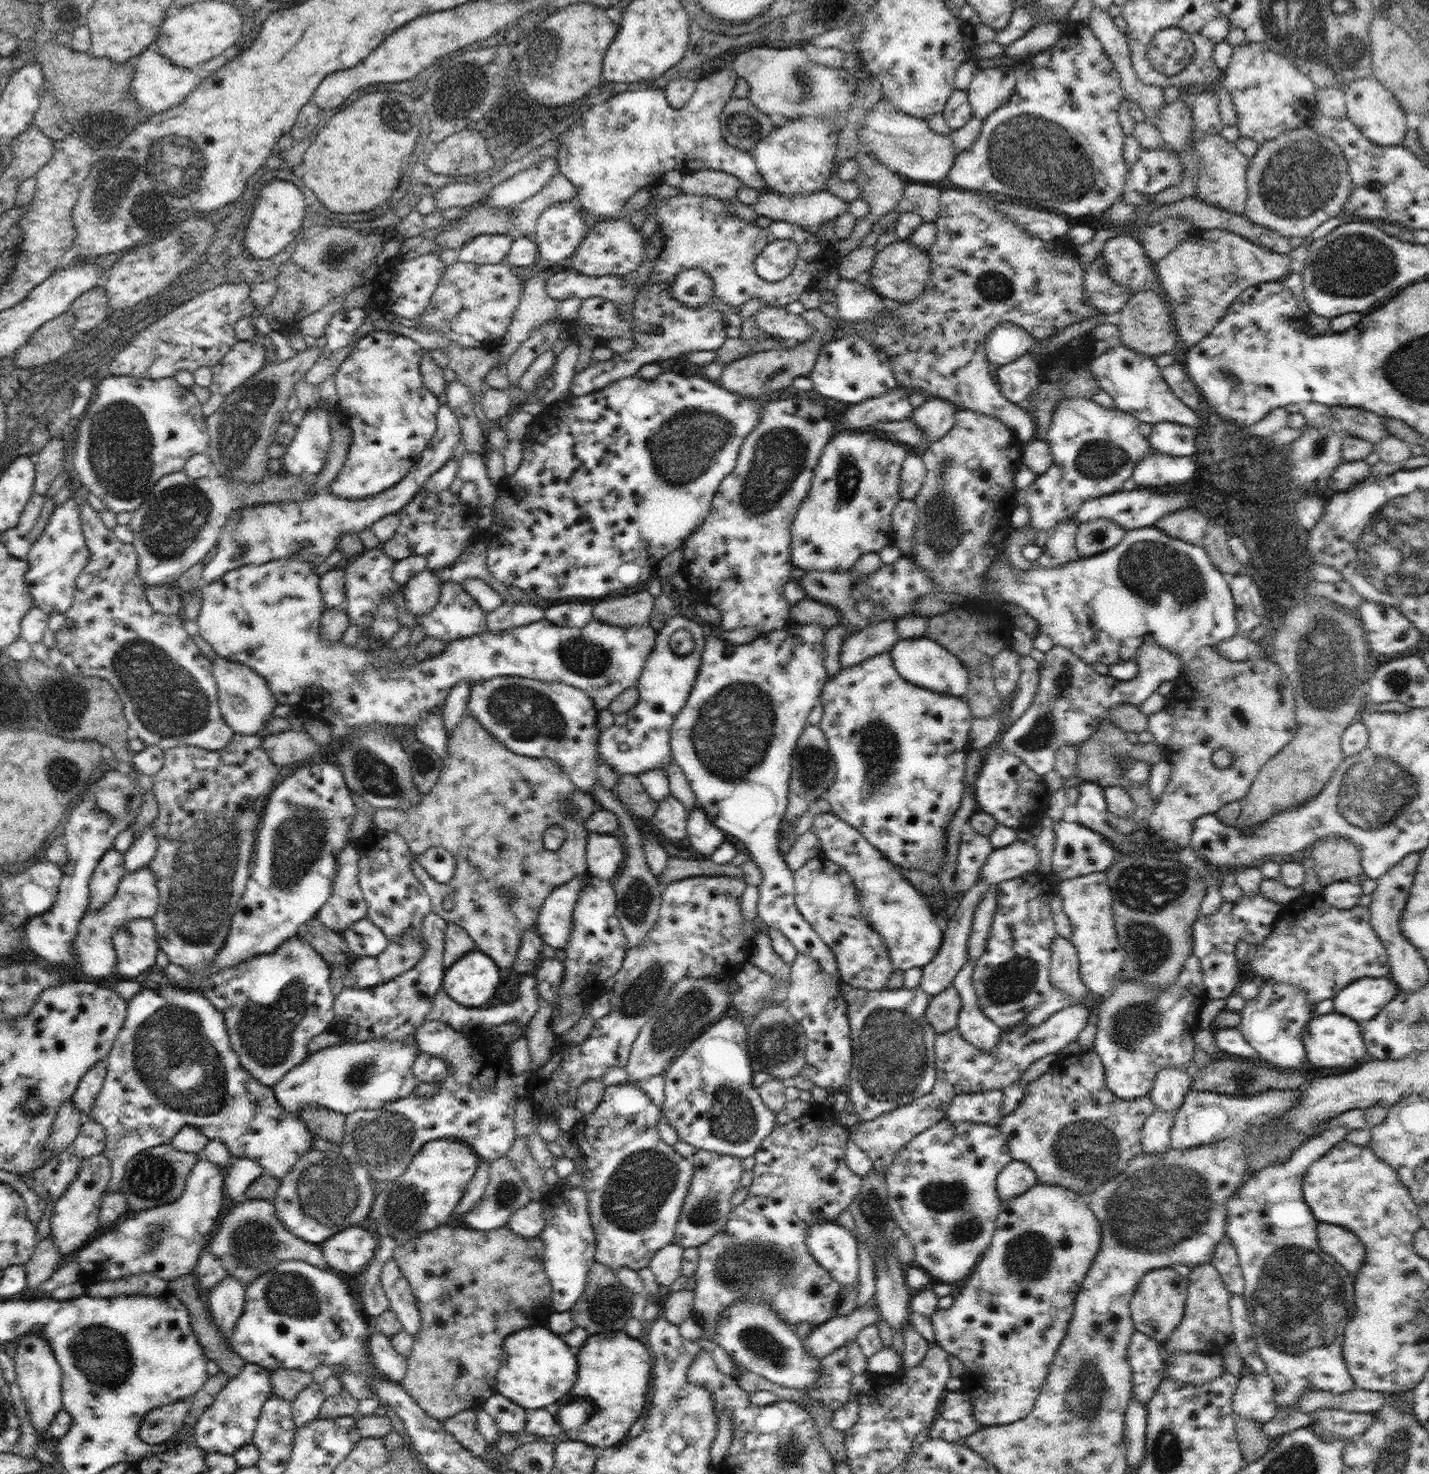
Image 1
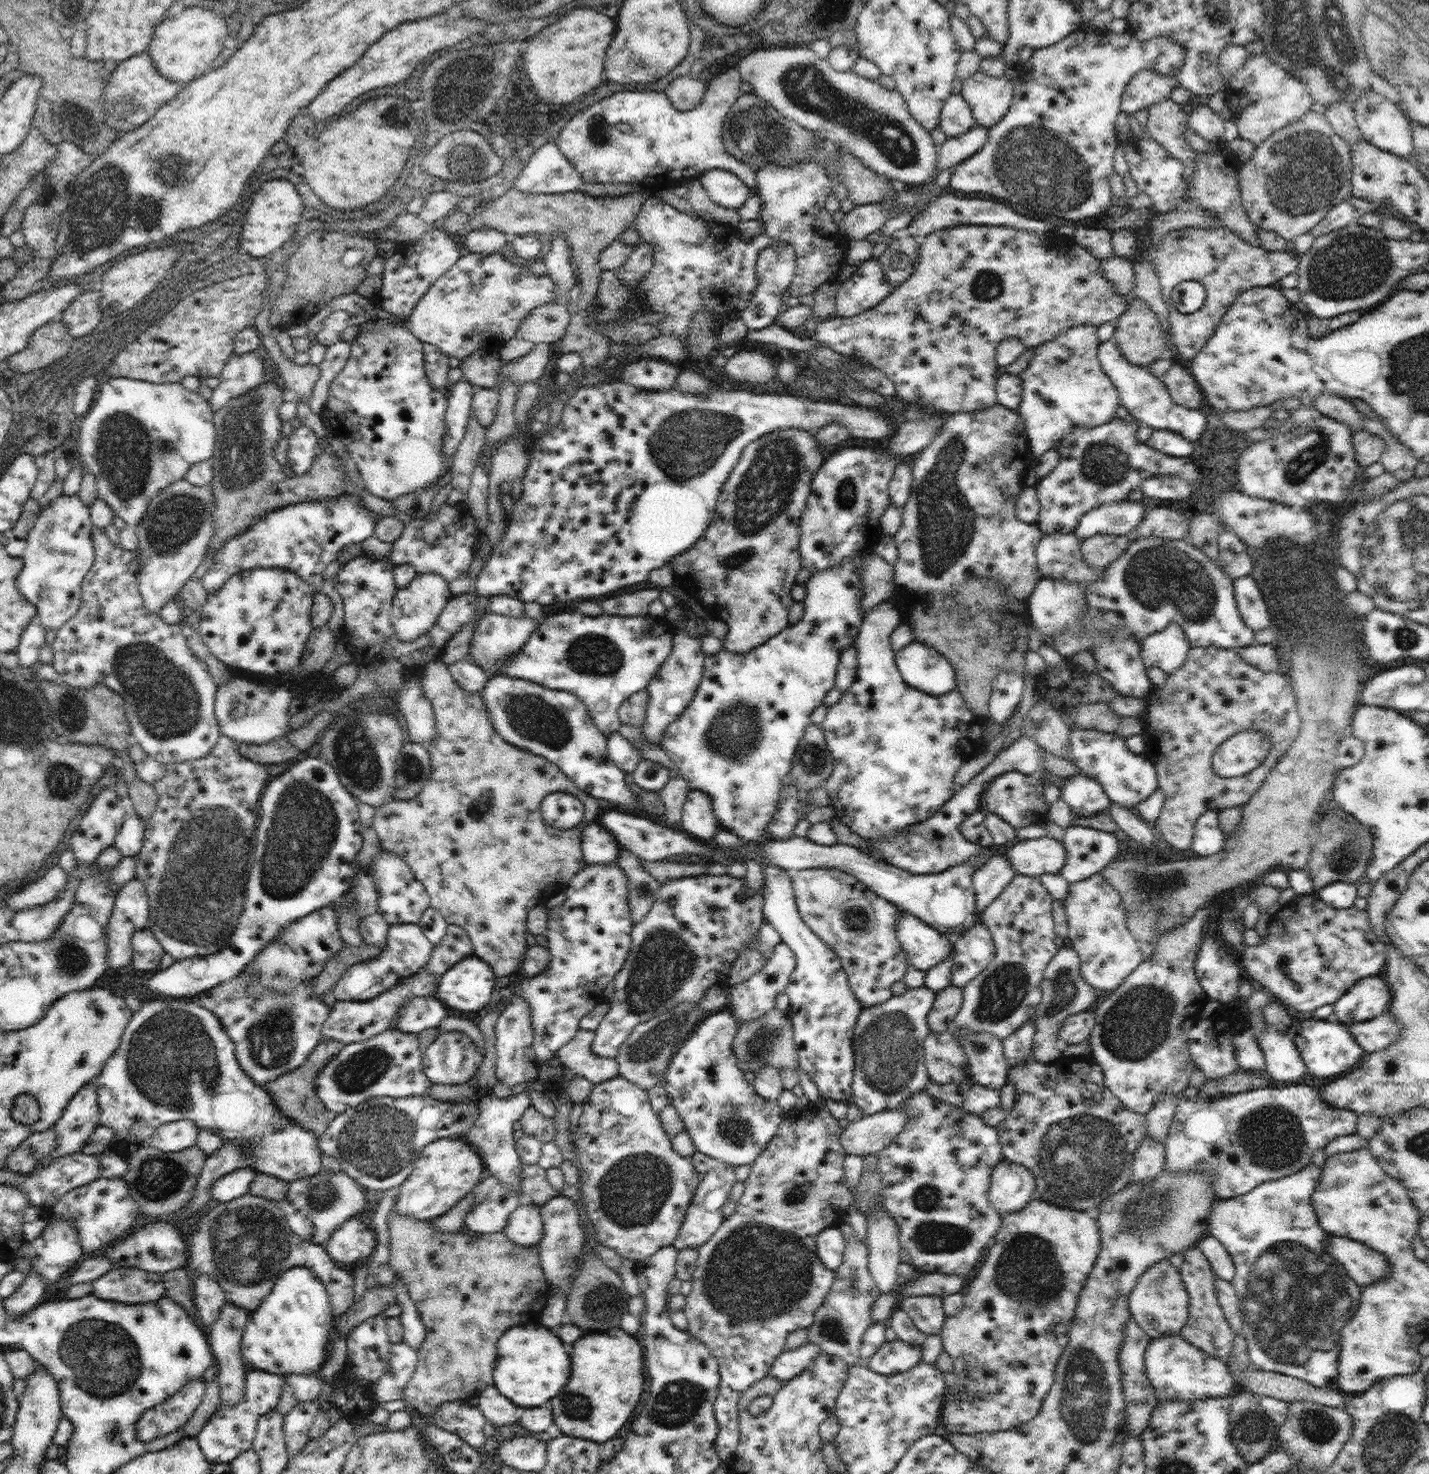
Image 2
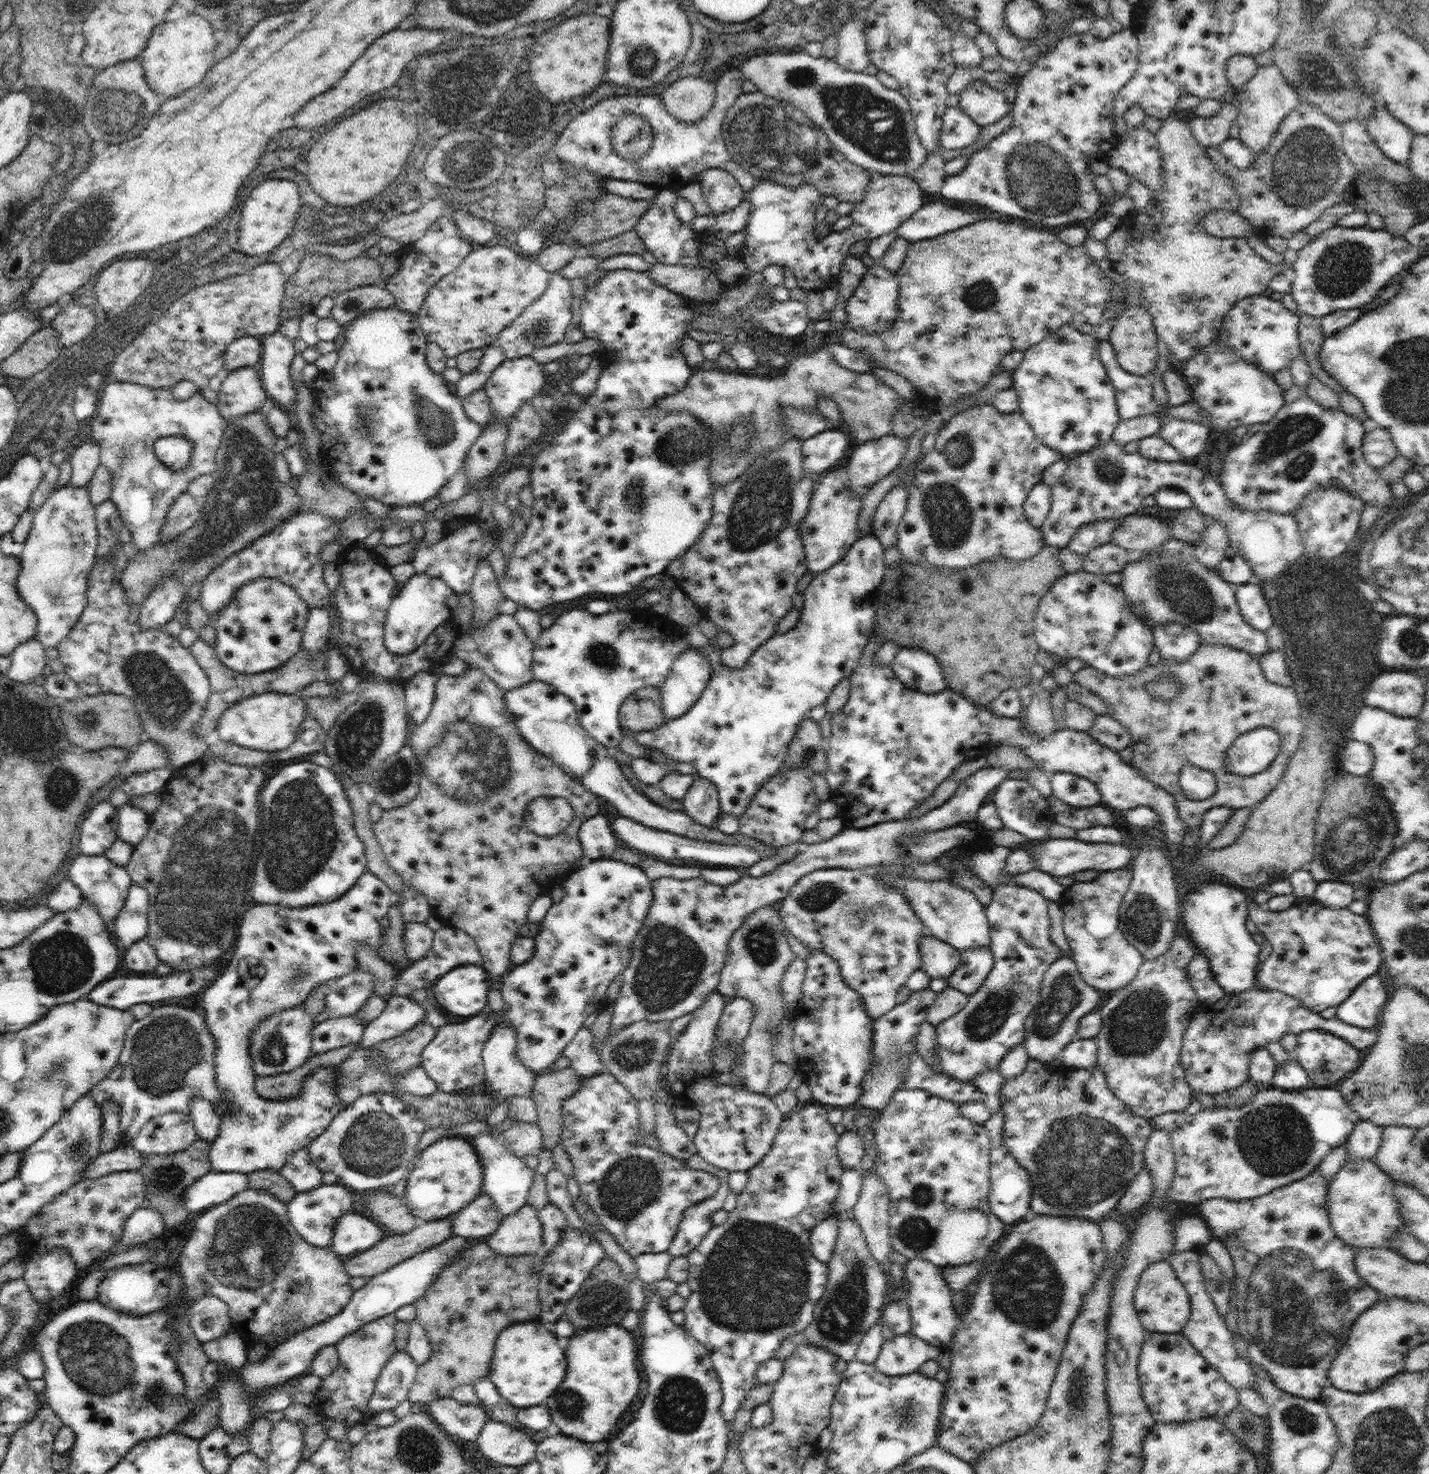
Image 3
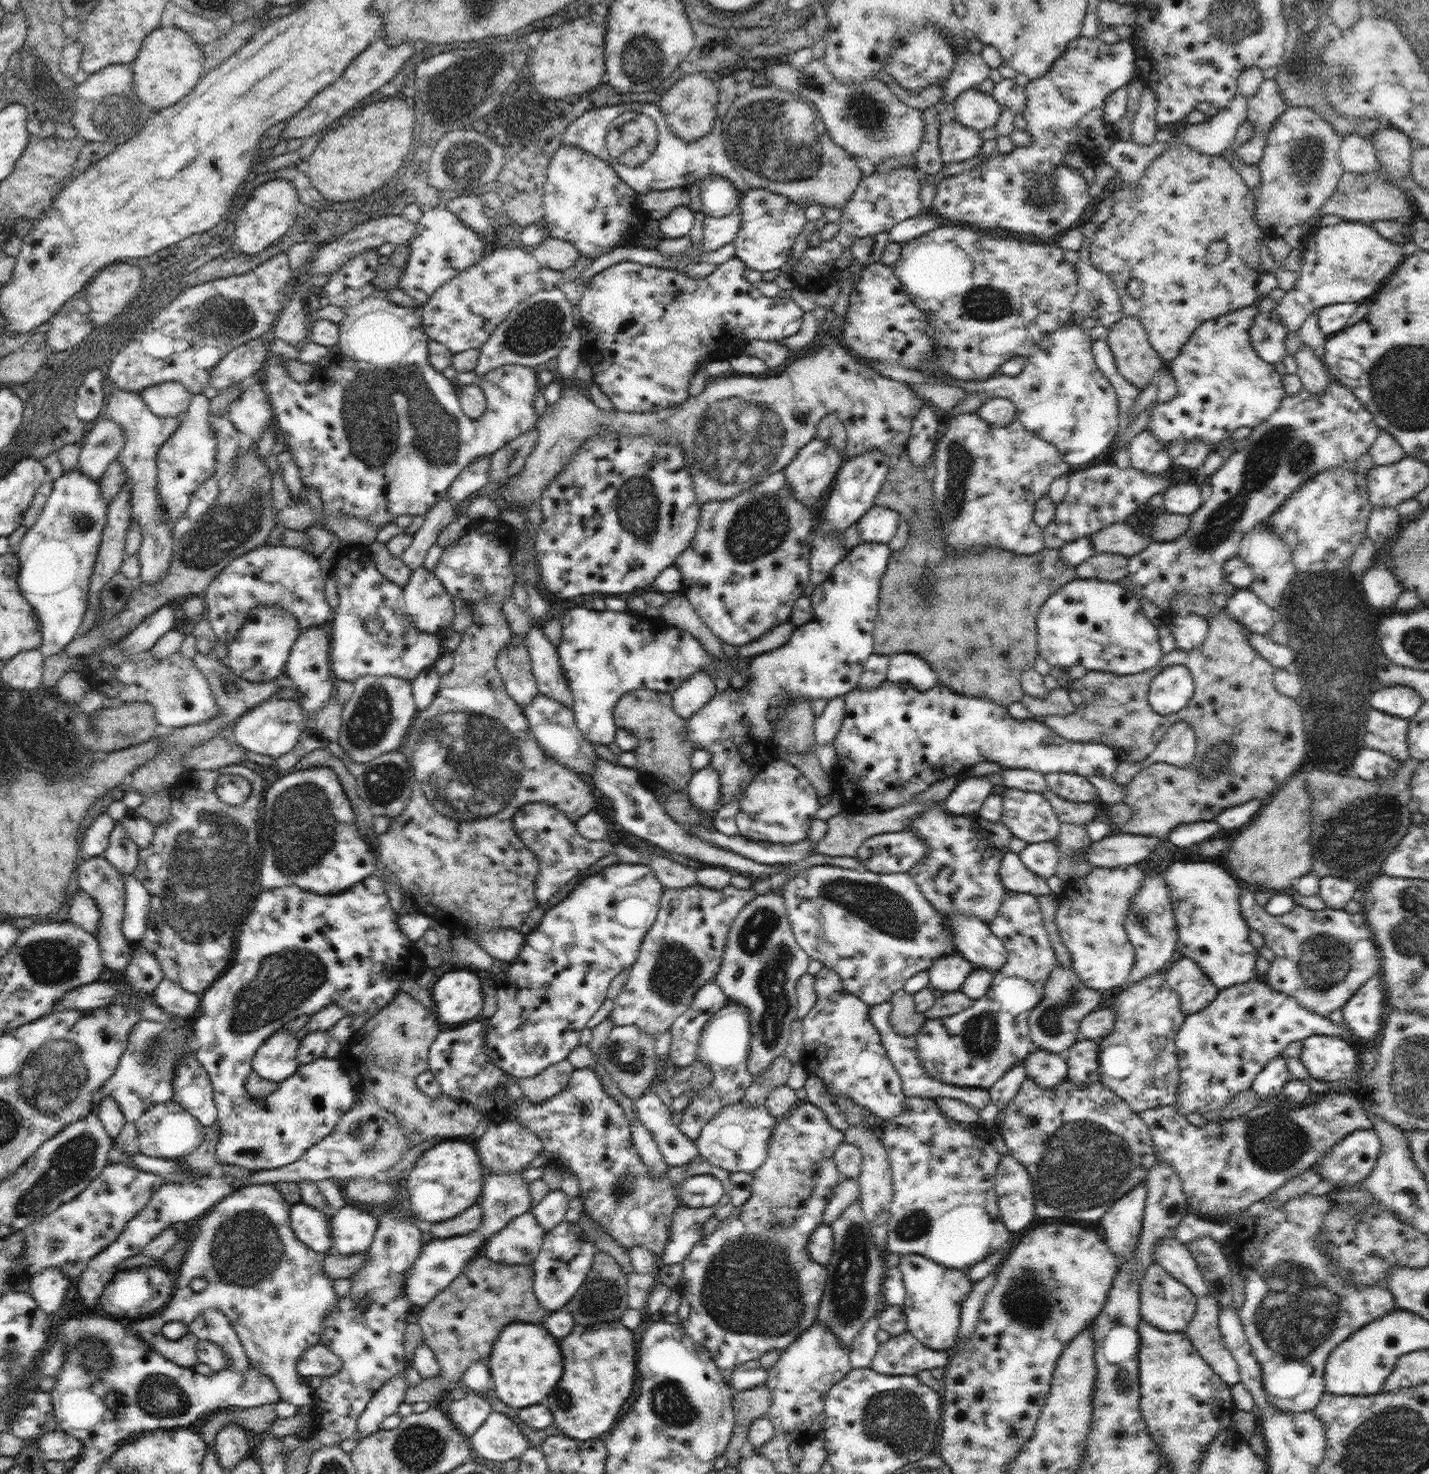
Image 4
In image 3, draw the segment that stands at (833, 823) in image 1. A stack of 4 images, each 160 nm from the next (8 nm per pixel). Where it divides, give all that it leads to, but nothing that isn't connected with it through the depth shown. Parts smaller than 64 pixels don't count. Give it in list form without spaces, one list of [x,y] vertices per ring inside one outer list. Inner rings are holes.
[[[928,932],[920,939],[921,965],[931,978],[950,978],[961,963],[960,951]]]

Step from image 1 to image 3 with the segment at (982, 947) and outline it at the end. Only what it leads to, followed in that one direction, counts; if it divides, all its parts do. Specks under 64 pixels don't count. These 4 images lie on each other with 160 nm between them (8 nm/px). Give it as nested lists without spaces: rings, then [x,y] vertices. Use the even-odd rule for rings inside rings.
[[[988,946],[983,948],[969,948],[960,950],[960,964],[958,968],[947,978],[947,984],[960,990],[964,994],[974,994],[993,967],[993,952]]]

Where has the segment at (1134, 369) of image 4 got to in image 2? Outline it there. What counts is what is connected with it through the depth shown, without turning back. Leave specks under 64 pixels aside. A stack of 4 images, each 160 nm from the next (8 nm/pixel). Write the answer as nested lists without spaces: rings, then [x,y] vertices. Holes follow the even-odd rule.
[[[1132,297],[1124,314],[1113,323],[1116,344],[1132,364],[1149,367],[1171,344],[1157,314],[1139,298]]]

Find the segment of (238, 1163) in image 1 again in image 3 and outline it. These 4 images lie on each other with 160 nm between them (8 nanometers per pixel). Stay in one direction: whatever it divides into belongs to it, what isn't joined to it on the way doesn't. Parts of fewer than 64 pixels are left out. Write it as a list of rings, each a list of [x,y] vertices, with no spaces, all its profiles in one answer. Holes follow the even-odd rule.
[[[212,1170],[201,1177],[182,1194],[183,1205],[191,1213],[228,1202],[228,1199],[249,1189],[248,1177],[242,1172]]]

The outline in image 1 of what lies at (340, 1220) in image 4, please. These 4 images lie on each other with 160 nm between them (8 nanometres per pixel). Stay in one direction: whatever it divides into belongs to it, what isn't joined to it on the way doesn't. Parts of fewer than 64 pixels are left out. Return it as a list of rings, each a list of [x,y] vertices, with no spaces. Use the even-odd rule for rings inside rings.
[[[350,1226],[326,1240],[326,1262],[342,1272],[360,1272],[375,1257],[378,1239],[360,1226]]]

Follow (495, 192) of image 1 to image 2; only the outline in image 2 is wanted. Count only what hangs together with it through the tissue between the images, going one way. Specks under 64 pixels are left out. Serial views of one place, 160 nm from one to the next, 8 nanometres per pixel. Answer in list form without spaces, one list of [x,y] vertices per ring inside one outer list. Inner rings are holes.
[[[554,142],[544,144],[534,152],[522,169],[520,176],[514,181],[513,188],[530,194],[560,194],[580,190],[584,186],[584,182],[580,172],[575,170],[575,167],[564,157],[559,146]]]

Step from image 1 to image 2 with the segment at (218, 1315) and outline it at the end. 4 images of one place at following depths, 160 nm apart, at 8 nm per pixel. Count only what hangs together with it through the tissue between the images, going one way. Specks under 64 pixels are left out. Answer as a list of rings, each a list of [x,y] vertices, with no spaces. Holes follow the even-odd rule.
[[[226,1300],[218,1320],[206,1331],[210,1351],[213,1353],[214,1361],[219,1365],[217,1381],[220,1387],[221,1404],[227,1404],[228,1406],[236,1406],[244,1402],[245,1399],[247,1366],[242,1356],[241,1340],[248,1323],[248,1317],[249,1312],[247,1310]]]

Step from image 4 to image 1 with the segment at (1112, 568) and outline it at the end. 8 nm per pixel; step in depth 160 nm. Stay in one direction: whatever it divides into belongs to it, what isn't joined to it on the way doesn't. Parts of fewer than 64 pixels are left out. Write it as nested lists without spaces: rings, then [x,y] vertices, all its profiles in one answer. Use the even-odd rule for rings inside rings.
[[[1099,518],[1079,523],[1075,545],[1080,558],[1084,559],[1114,548],[1124,535],[1125,530],[1119,524],[1107,518]]]

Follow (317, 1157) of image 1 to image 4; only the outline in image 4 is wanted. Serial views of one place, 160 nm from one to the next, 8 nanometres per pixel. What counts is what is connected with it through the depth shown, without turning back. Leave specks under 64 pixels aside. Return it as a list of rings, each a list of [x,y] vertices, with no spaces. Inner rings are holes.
[[[296,1203],[291,1205],[290,1209],[291,1227],[294,1229],[298,1240],[301,1240],[306,1246],[316,1252],[328,1252],[330,1246],[332,1246],[330,1228],[328,1228],[330,1220],[325,1218],[325,1214],[326,1209],[314,1208],[306,1203]]]

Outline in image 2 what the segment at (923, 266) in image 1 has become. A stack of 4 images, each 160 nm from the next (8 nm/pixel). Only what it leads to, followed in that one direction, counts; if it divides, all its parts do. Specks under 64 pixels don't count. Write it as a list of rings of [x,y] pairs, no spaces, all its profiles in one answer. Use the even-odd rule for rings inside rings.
[[[905,233],[898,234],[891,242],[887,242],[887,248],[879,258],[879,263],[894,288],[913,273],[919,255],[919,242],[919,239]]]

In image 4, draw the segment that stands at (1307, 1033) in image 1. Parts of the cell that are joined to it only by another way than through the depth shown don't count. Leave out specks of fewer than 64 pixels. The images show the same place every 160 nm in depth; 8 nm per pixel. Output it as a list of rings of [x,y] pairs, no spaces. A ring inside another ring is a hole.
[[[1312,1035],[1303,1040],[1301,1062],[1310,1078],[1330,1084],[1351,1079],[1360,1071],[1354,1044],[1342,1037]]]

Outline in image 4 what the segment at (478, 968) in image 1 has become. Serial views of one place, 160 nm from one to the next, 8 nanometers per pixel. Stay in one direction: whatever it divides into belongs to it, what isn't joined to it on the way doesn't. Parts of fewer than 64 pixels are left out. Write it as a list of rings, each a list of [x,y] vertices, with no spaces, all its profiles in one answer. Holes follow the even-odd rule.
[[[477,970],[443,974],[434,985],[431,998],[441,1024],[464,1024],[482,1012],[483,975]]]

